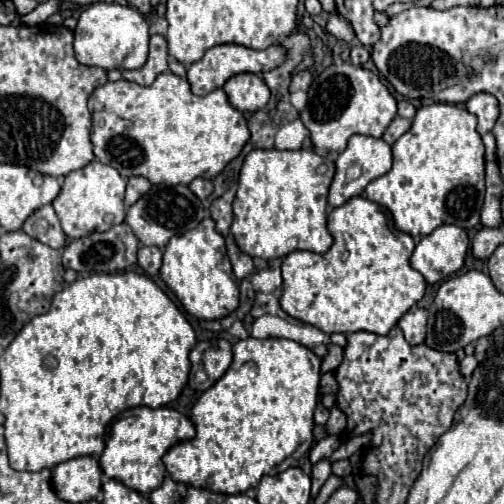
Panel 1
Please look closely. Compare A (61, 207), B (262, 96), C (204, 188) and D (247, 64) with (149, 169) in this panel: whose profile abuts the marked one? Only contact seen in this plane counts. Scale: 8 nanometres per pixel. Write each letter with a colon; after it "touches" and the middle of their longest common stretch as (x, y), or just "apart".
A: touches (113, 168)
B: touches (231, 103)
C: touches (198, 178)
D: touches (198, 94)

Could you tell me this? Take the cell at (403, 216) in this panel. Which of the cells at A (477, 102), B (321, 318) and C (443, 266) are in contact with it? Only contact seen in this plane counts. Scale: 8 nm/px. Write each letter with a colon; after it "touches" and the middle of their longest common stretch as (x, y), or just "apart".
A: touches (476, 119)
B: touches (375, 202)
C: touches (444, 224)

